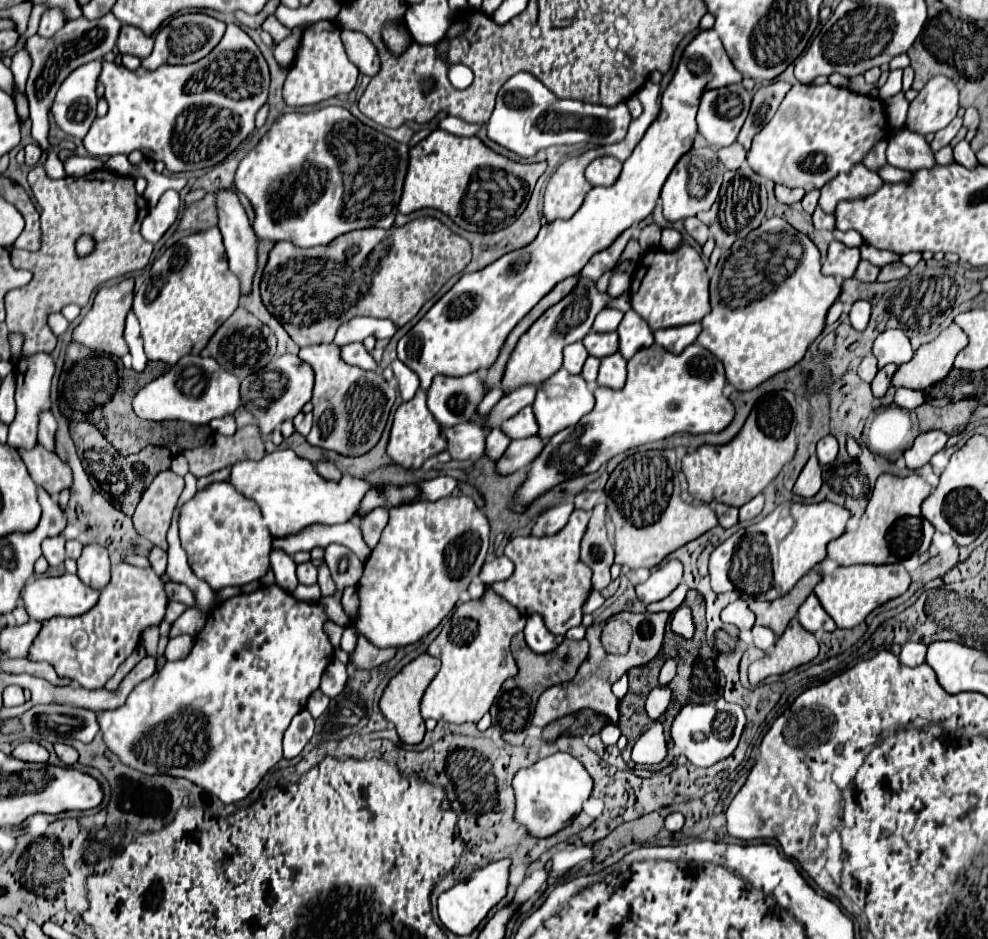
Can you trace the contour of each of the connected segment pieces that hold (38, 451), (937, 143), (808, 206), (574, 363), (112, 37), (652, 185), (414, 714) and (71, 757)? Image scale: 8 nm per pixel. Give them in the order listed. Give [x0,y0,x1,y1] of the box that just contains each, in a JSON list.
[[17,443,73,497],[929,111,963,153],[801,190,820,213],[563,341,587,375],[25,13,121,177],[397,29,743,389],[379,653,441,745],[55,743,79,765]]

